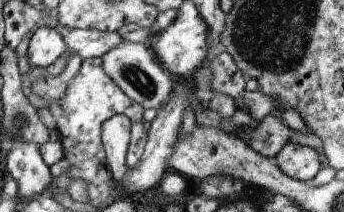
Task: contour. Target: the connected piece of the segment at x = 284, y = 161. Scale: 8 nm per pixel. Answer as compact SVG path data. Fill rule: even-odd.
M291 138L274 156L279 170L298 181L311 181L323 167L323 158L317 150L293 143Z

